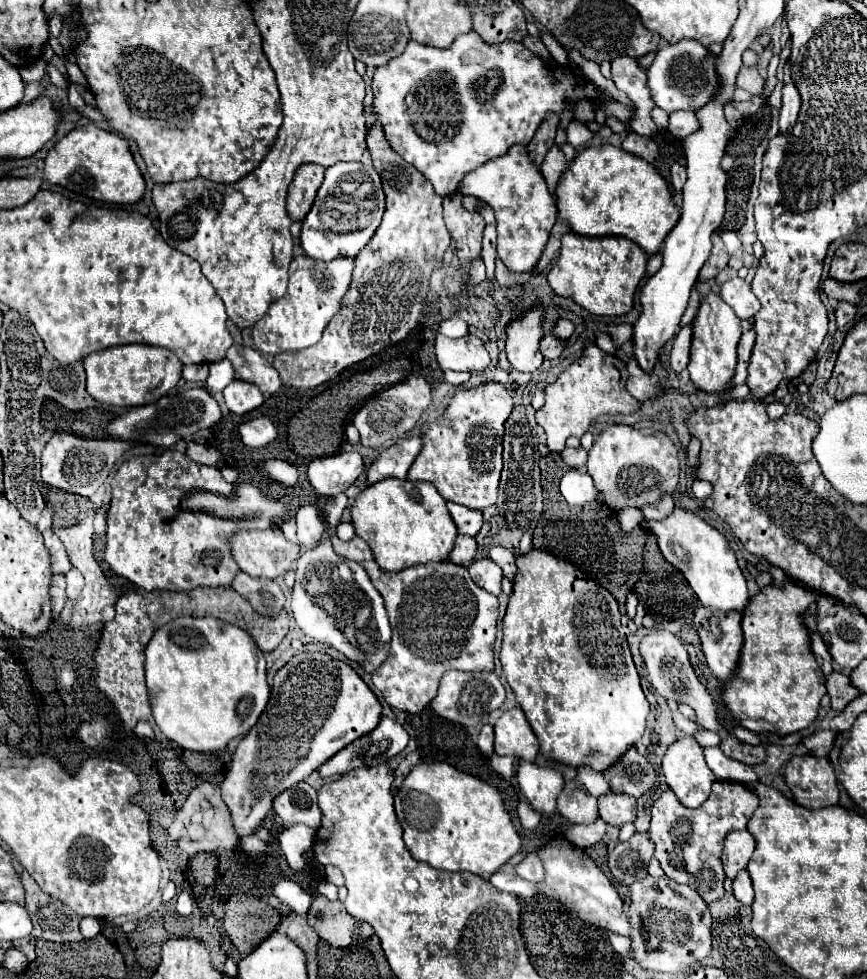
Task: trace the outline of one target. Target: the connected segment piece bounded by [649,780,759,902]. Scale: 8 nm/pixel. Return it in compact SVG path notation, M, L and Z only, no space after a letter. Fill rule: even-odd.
M717 780L713 784L711 796L703 802L703 806L695 810L681 806L681 802L677 802L677 796L671 790L665 790L651 806L653 818L649 828L649 838L655 842L655 858L661 862L663 872L671 880L695 888L705 902L719 900L725 894L725 872L721 866L723 840L731 830L743 830L757 806L759 798L755 792L743 784L727 780Z

